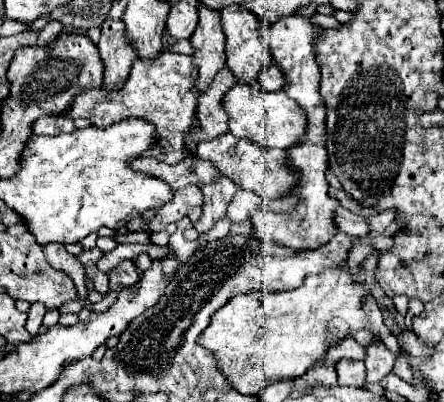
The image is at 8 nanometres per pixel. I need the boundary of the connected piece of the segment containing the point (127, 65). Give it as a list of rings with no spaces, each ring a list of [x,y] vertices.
[[[106,20],[102,24],[98,50],[104,62],[104,86],[110,90],[122,88],[128,80],[132,62],[136,60],[134,48],[126,42],[122,20]]]

